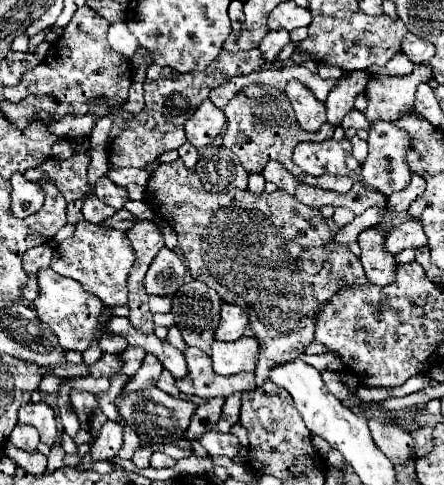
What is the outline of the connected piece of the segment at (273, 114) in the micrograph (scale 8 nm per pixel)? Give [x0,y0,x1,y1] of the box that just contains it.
[222,84,352,192]

